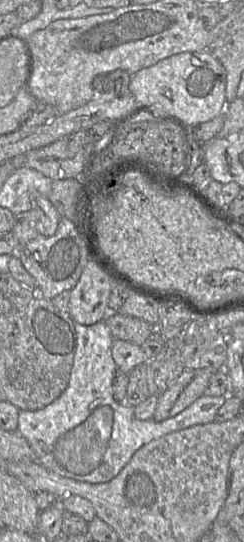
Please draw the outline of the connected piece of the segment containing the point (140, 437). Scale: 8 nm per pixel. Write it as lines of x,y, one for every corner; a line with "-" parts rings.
104,321
84,326
74,323
76,348
70,379
65,391
52,403
36,411
20,410
17,432
29,443
35,453
36,462
50,471
76,481
105,483
116,477
129,462
133,454
142,446
164,435
214,422
217,411
225,403
227,396
209,397
203,395
178,415
163,421
139,420
134,415
134,407
115,401
112,381
117,372
112,358
112,337

